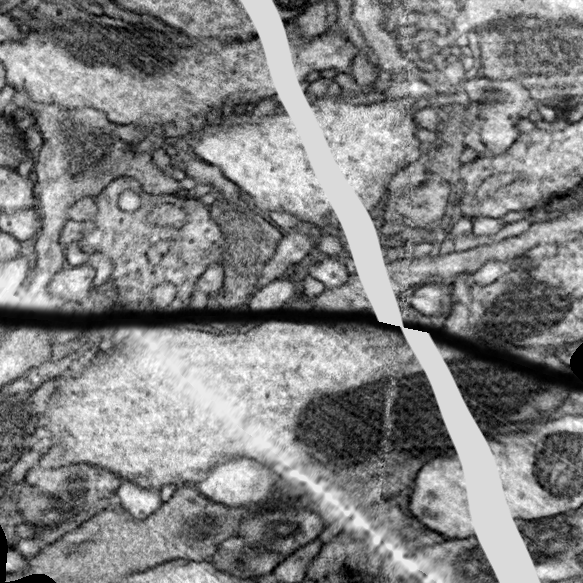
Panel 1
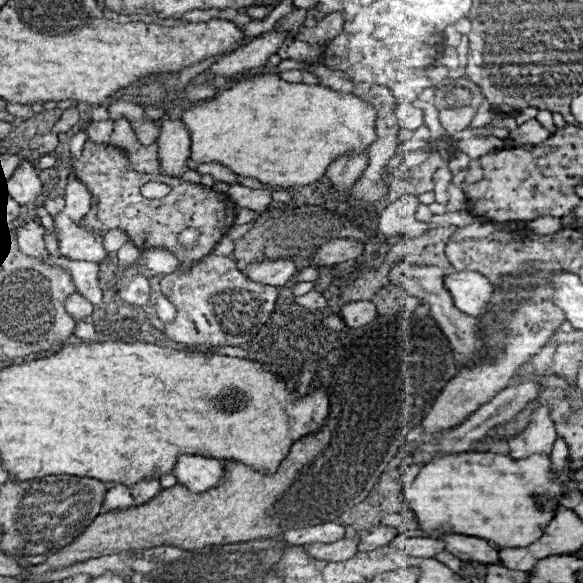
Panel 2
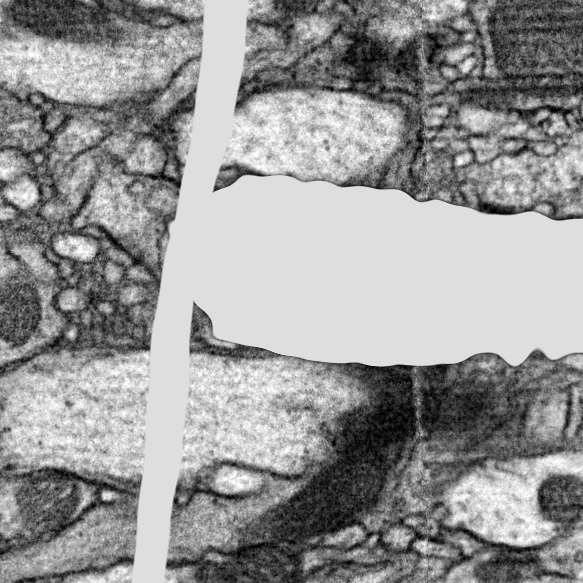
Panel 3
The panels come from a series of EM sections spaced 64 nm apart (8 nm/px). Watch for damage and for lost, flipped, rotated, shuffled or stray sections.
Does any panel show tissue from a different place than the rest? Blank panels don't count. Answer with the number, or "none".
none

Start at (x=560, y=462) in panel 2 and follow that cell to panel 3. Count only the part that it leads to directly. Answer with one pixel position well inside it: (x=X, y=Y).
(x=575, y=393)

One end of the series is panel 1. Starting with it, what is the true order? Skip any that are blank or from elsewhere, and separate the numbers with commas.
1, 3, 2

